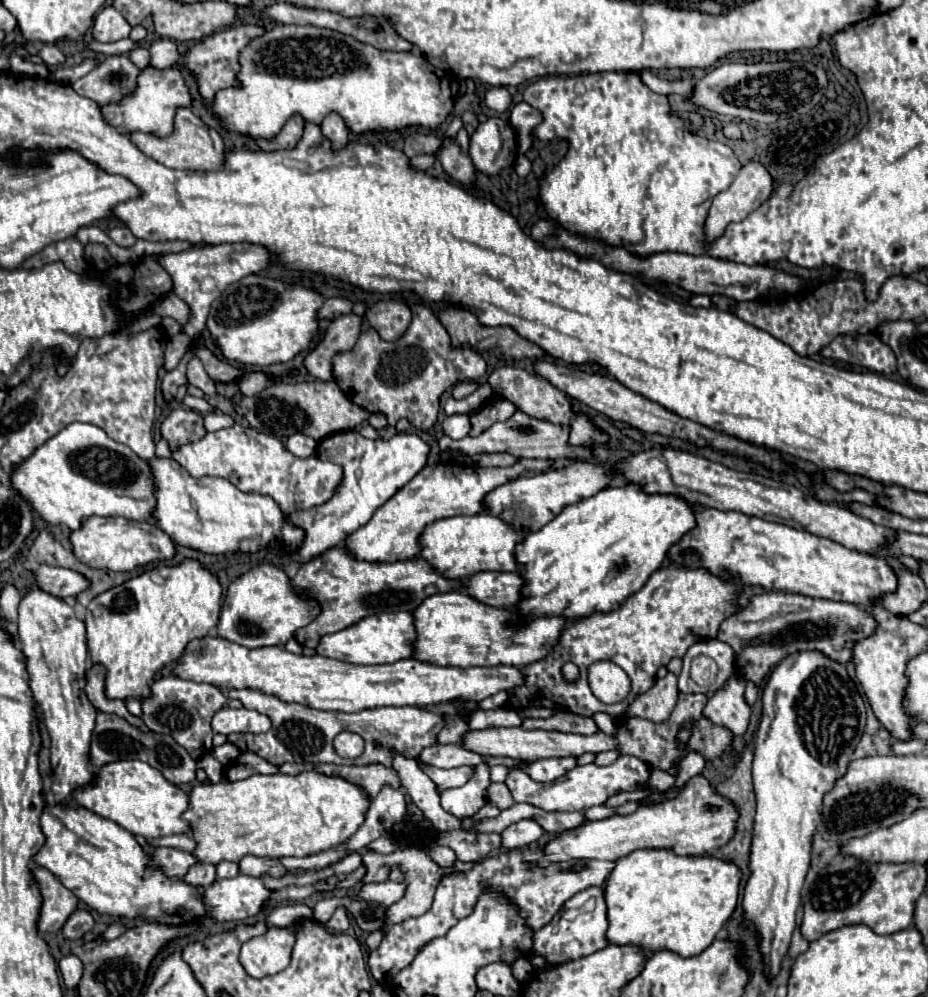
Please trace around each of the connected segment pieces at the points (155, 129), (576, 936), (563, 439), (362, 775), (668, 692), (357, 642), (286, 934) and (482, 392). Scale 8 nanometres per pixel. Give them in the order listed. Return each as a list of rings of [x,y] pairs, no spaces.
[[[170,66],[164,70],[158,68],[144,68],[140,70],[136,78],[138,86],[134,92],[126,94],[120,102],[110,102],[100,106],[104,120],[114,126],[116,130],[122,130],[122,134],[132,134],[132,132],[148,132],[158,138],[166,138],[174,130],[174,116],[178,108],[188,108],[192,106],[192,94],[182,78],[182,72],[178,66]]]
[[[588,888],[586,892],[580,892],[580,896],[594,898],[596,906],[592,912],[578,914],[574,920],[560,918],[556,922],[556,918],[554,918],[552,922],[548,922],[540,930],[536,930],[532,936],[532,956],[542,956],[548,966],[578,960],[578,958],[594,954],[596,950],[602,950],[606,946],[606,904],[602,900],[602,888]]]
[[[516,412],[510,416],[506,422],[496,422],[488,430],[484,430],[480,436],[466,436],[462,440],[452,440],[450,436],[440,438],[440,448],[442,450],[460,450],[466,454],[480,454],[480,452],[508,452],[516,458],[542,458],[542,460],[558,460],[558,458],[584,458],[588,460],[592,456],[590,446],[570,446],[568,444],[570,436],[570,426],[560,426],[552,424],[548,420],[540,420],[534,416],[528,416],[524,412]]]
[[[316,764],[314,766],[316,772],[320,774],[326,774],[326,776],[340,776],[344,778],[346,782],[362,788],[368,798],[376,798],[378,790],[384,786],[384,784],[390,784],[390,786],[398,786],[400,780],[396,776],[396,772],[392,768],[382,768],[380,764],[378,766],[336,766],[336,764]]]
[[[668,672],[664,678],[658,678],[654,686],[638,696],[634,704],[624,712],[626,716],[642,716],[650,722],[666,722],[674,710],[674,704],[678,702],[678,688],[676,688],[676,676]]]
[[[410,612],[372,614],[372,616],[364,616],[362,620],[340,632],[322,636],[316,646],[316,654],[350,664],[390,664],[394,660],[412,656],[410,644],[414,642],[414,636],[416,636],[414,618]]]
[[[268,926],[266,934],[250,938],[242,946],[240,962],[244,970],[254,978],[282,972],[290,964],[294,942],[296,934],[292,932],[292,928]]]
[[[488,384],[480,385],[472,394],[462,398],[462,400],[454,400],[454,398],[448,398],[446,402],[446,414],[466,414],[468,416],[473,415],[476,410],[480,410],[485,402],[490,400],[493,390]]]

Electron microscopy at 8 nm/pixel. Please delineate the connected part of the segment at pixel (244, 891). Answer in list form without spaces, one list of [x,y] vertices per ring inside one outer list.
[[[238,874],[236,878],[216,880],[204,890],[204,904],[208,908],[206,918],[216,922],[252,918],[260,914],[268,894],[270,890],[260,878]]]

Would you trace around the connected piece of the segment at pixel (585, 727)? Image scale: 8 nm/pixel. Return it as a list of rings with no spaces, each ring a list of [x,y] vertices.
[[[560,712],[554,714],[546,720],[542,718],[526,718],[522,722],[524,730],[562,730],[562,732],[574,732],[574,734],[592,734],[594,730],[598,730],[598,726],[594,724],[592,718],[580,716],[580,714],[572,714],[572,712]]]

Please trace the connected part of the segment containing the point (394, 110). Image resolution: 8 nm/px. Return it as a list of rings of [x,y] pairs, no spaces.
[[[274,26],[266,34],[252,38],[238,56],[240,70],[236,74],[236,86],[218,90],[210,110],[228,132],[236,132],[250,140],[272,140],[286,120],[294,114],[302,116],[304,122],[320,124],[324,116],[336,112],[344,118],[346,128],[352,134],[366,132],[394,132],[410,126],[422,126],[426,130],[438,130],[454,108],[450,92],[450,80],[446,74],[426,62],[424,56],[414,52],[386,52],[370,44],[358,42],[352,36],[340,34],[328,28],[316,26]]]

